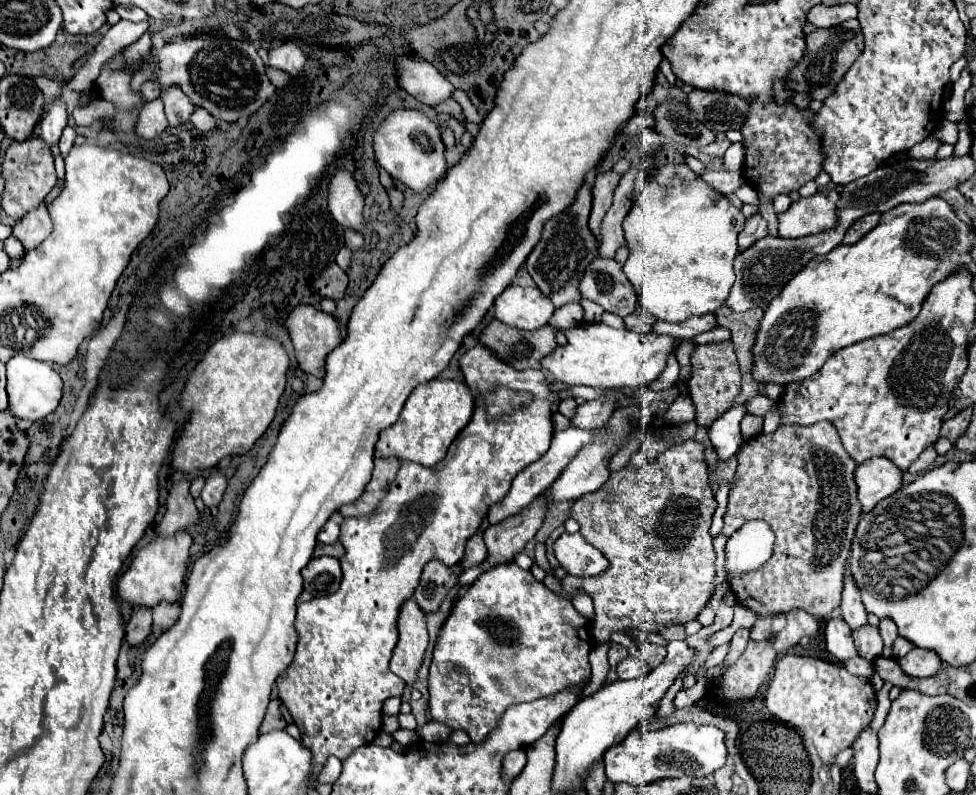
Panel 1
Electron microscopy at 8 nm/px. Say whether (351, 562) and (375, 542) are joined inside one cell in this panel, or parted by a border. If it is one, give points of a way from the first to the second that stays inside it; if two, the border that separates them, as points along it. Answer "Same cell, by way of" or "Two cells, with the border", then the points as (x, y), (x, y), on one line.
Same cell, by way of (363, 554)

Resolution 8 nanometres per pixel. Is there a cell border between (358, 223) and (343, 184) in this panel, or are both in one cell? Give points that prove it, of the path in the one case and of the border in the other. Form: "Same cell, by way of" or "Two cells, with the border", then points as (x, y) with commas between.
Same cell, by way of (346, 203)

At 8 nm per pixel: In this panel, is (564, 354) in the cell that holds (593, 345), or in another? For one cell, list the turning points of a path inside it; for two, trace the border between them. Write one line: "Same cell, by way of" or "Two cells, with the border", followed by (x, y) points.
Same cell, by way of (578, 355)

